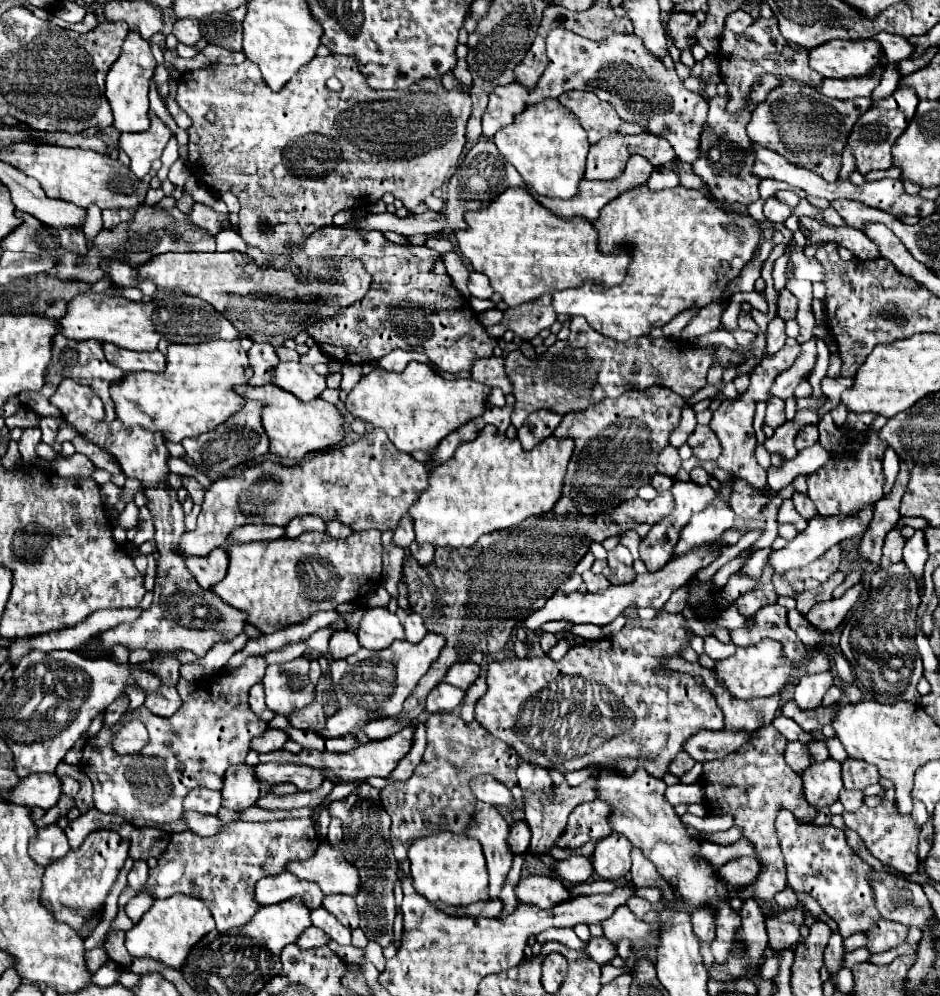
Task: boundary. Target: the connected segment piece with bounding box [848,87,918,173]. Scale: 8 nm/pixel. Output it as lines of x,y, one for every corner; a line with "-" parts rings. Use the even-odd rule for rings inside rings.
910,87
904,89
896,89
888,99
872,105
856,123
854,129
850,133
848,145
854,151
856,157
856,167
860,173
868,173
872,169
890,169
890,149
896,143
896,139
904,133
904,129
908,127
910,119
916,113
916,105
918,105
918,97
914,95
914,91
910,91

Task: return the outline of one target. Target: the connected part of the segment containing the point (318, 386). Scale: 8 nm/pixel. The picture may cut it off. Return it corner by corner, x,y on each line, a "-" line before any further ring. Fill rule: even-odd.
298,361
278,363
272,369
272,375
274,375
274,381
272,381
274,385
294,393
302,401
310,401
326,389
324,375
318,375
312,367
302,365

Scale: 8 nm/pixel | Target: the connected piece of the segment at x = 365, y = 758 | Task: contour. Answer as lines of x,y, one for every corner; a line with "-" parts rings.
404,727
388,739
368,741
358,747
358,751
344,753
342,781
362,781
368,777
388,777
398,761
410,751
414,737
412,727

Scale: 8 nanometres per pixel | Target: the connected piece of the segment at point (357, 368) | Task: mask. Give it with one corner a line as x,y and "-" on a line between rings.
344,363
344,365
342,365
342,375
344,375
344,379
342,379
340,389
344,389
346,393
350,393
350,389
352,389
352,387
360,381
360,377
362,377
362,365

